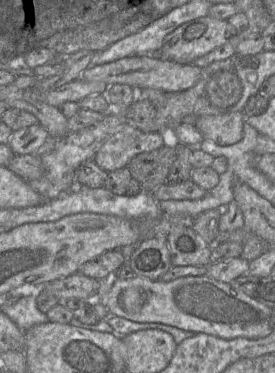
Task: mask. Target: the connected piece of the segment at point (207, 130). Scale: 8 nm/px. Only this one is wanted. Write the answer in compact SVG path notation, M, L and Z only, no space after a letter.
M237 111L222 115L197 116L195 126L204 139L221 146L228 146L242 139L244 123L243 112Z

